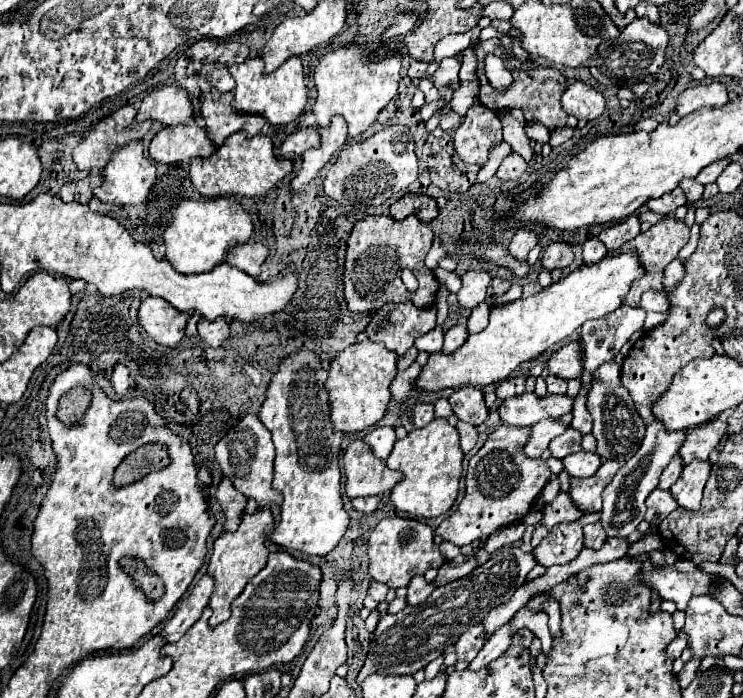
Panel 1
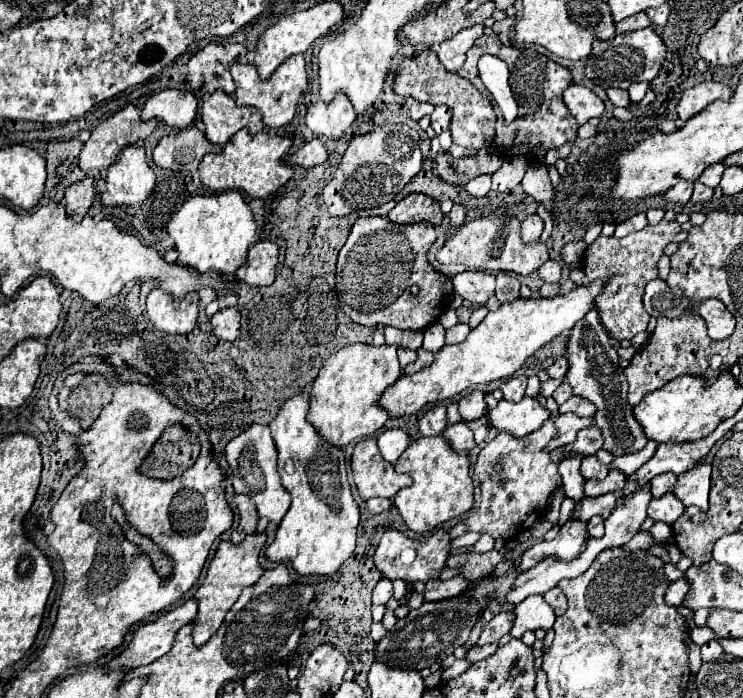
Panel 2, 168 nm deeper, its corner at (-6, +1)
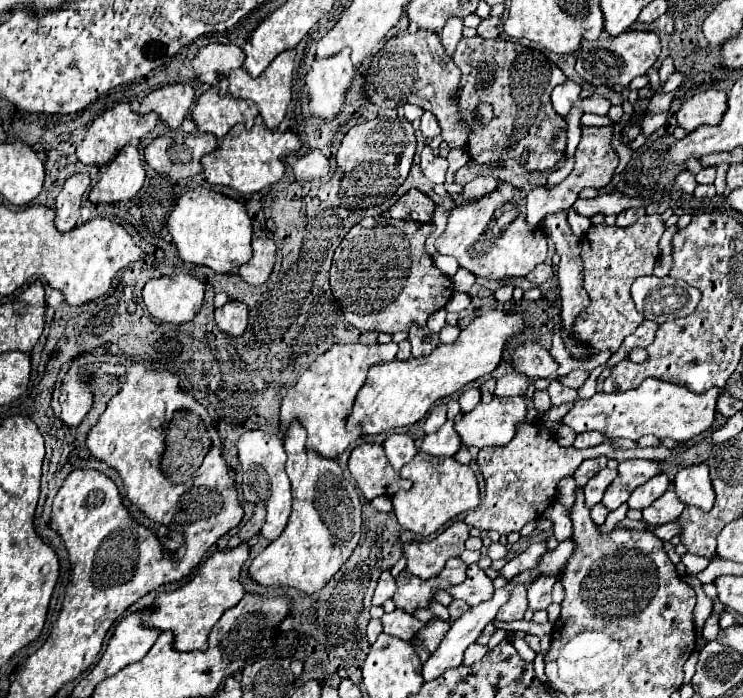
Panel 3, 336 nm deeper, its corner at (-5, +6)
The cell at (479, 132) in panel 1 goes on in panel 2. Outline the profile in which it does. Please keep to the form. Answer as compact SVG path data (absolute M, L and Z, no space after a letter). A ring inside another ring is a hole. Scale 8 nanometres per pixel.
M427 48L419 54L415 54L413 58L403 58L397 76L395 76L395 84L393 84L393 92L399 96L409 96L415 98L419 102L429 102L429 104L445 104L453 116L451 116L451 124L449 124L449 132L455 144L459 146L467 146L467 148L487 148L493 142L493 134L495 134L495 112L493 112L493 104L487 96L479 94L479 90L463 80L459 74L449 72L443 68L443 64L439 62L437 54L433 48Z

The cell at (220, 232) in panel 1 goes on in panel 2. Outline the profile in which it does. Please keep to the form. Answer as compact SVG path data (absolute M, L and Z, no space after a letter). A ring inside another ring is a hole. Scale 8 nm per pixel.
M221 192L221 194L213 194L213 196L193 196L191 200L187 200L181 206L181 210L177 214L173 214L173 218L167 224L167 232L175 240L175 248L179 252L177 264L191 266L199 272L215 270L221 274L233 274L245 262L249 246L253 246L259 240L251 208L245 204L245 200L239 192Z

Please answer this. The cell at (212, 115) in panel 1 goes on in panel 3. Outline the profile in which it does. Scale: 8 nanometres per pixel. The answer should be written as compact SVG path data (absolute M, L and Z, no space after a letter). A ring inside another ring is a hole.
M210 87L198 97L192 107L192 119L200 133L214 133L224 137L236 123L248 123L248 115L256 113L256 105L236 97L220 97L216 87Z

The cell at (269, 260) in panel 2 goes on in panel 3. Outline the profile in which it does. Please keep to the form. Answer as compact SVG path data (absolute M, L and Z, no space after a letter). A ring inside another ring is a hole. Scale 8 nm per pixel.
M258 237L252 241L252 259L238 269L238 275L250 285L262 285L272 273L276 259L276 245L272 239Z

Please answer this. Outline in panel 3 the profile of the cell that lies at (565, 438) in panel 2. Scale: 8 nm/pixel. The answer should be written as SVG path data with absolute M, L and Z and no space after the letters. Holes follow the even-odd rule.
M646 379L640 387L624 393L596 393L592 399L578 399L564 415L562 423L570 425L576 433L600 431L608 439L624 437L636 441L638 437L650 433L656 437L670 437L674 441L688 441L690 437L712 427L718 395L718 387L696 395L690 389L670 381Z

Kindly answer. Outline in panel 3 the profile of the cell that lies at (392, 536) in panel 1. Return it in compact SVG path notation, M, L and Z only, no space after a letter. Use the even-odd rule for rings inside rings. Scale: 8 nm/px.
M456 521L432 541L406 543L402 547L402 555L408 561L406 571L414 573L420 579L438 577L448 559L460 557L468 537L470 537L470 527L464 521Z

